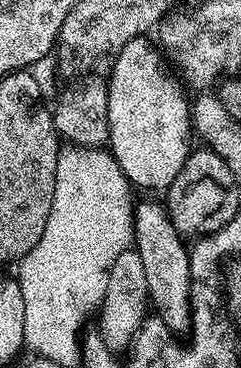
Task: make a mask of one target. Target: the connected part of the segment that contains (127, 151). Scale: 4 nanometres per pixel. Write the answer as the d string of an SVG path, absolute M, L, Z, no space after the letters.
M147 37L134 38L119 48L113 57L114 64L110 78L107 81L108 116L106 120L109 126L107 138L108 149L117 160L118 167L124 172L133 187L146 190L165 191L172 180L176 178L184 161L190 155L194 131L191 119L191 107L189 99L185 98L183 85L179 79L170 74L167 61L161 51L148 42Z

